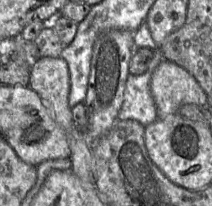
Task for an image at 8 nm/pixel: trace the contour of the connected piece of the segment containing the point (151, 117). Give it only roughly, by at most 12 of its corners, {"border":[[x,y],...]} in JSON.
{"border":[[157,48],[141,75],[129,74],[118,120],[158,119],[151,76],[164,60]]}

